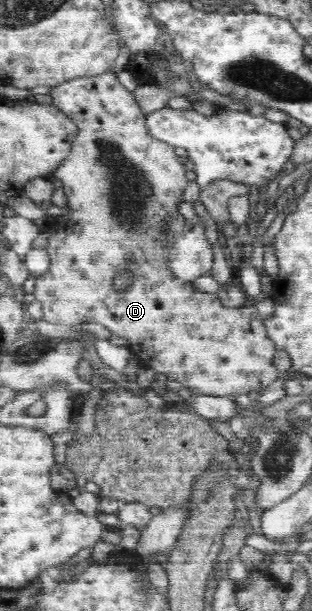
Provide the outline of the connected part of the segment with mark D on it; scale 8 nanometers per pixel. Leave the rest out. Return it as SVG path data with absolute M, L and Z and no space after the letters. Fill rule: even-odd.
M106 73L97 77L77 78L73 81L55 86L49 92L51 96L52 106L65 112L73 122L77 125L77 140L74 142L68 157L46 178L59 180L63 184L65 196L67 196L67 205L64 210L58 212L60 215L53 222L57 228L57 234L48 238L46 243L46 251L51 259L49 272L43 276L37 276L35 289L32 291L36 300L42 304L44 319L53 324L66 324L67 326L76 326L81 324L102 324L110 330L115 336L127 338L130 342L129 350L137 357L142 366L149 366L156 372L164 374L169 380L177 380L182 383L183 392L190 389L199 395L215 395L231 397L246 394L251 399L255 399L260 390L267 385L275 382L280 377L277 367L272 363L277 352L275 343L268 337L266 328L264 327L264 319L257 312L254 302L250 302L245 307L227 309L225 316L225 308L221 304L217 293L213 293L213 298L217 300L193 300L193 294L212 294L201 292L193 287L193 281L199 276L203 276L210 272L213 266L213 252L211 245L207 242L205 230L201 224L193 224L191 220L183 220L180 216L178 206L183 200L185 188L187 188L187 177L185 177L185 165L179 163L175 148L162 141L157 141L149 135L146 125L146 115L140 110L138 103L131 93L128 92L119 82L115 74ZM161 284L175 284L173 288L177 288L177 298L181 298L181 302L185 302L185 288L189 288L189 304L161 304Z

